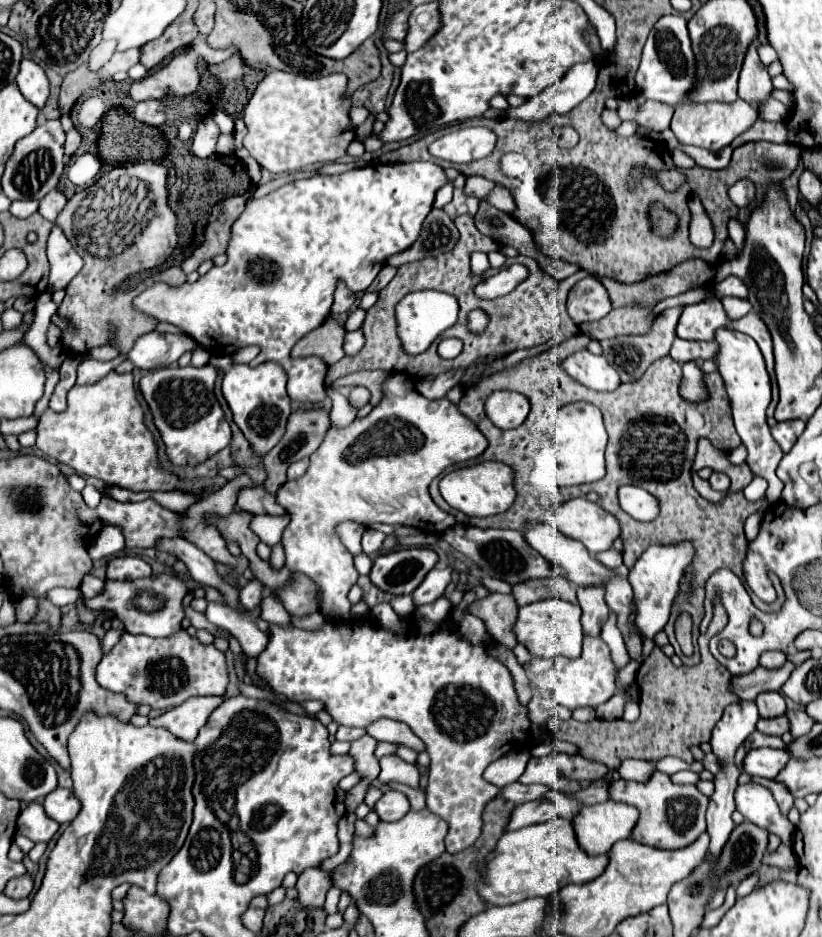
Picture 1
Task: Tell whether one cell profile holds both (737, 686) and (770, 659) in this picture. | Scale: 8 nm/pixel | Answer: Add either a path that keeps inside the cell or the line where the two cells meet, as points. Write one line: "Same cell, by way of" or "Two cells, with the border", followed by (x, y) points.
Two cells, with the border (759, 664), (763, 665), (765, 668), (768, 669), (775, 669), (780, 668), (782, 665), (784, 665), (784, 663), (787, 660)

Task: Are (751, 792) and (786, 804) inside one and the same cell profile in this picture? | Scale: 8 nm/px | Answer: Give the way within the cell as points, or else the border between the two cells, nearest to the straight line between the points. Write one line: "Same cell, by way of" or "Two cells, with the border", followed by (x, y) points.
Two cells, with the border (758, 783), (767, 787), (772, 792), (780, 811), (786, 816)

